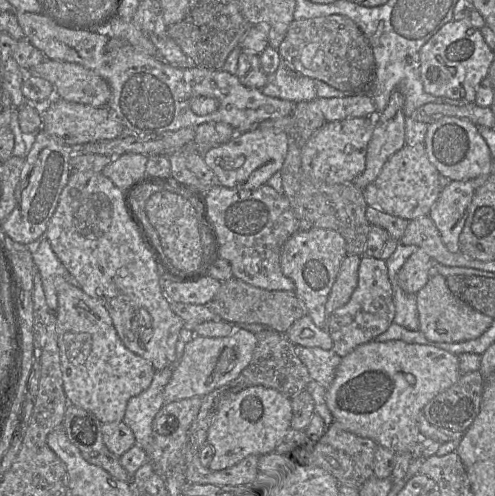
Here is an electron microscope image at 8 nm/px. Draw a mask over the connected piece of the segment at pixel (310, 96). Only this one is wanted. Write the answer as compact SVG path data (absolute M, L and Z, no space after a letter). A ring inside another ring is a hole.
M282 58L274 74L264 85L261 92L269 97L291 101L313 101L316 95L315 80L298 73Z

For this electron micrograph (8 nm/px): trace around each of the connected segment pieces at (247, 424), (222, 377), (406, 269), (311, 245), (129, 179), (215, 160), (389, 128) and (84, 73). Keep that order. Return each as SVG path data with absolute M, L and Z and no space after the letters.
M251 386L224 400L209 427L207 444L214 450L208 469L230 468L249 455L273 454L289 428L291 399L264 386Z
M235 329L226 337L195 335L186 344L184 353L165 386L164 405L191 397L203 398L213 390L231 382L248 366L256 345L256 335L245 329Z
M417 248L404 262L397 273L397 283L406 293L416 294L427 283L428 263L430 256L422 249Z
M323 228L299 230L288 238L281 249L282 272L294 282L295 293L318 328L326 329L329 315L326 313L325 304L346 255L344 238L335 230Z
M125 153L112 159L101 173L109 178L122 191L146 173L148 156L138 153Z
M253 127L237 132L228 142L206 150L202 157L213 171L216 183L226 188L254 190L280 171L289 142L290 137L281 130Z
M394 90L382 112L374 116L374 129L368 143L365 169L354 184L361 190L379 175L387 160L405 144L404 95Z
M46 58L40 64L30 68L27 74L34 74L48 80L55 88L54 96L66 101L101 107L107 106L111 96L111 90L106 80L77 63Z

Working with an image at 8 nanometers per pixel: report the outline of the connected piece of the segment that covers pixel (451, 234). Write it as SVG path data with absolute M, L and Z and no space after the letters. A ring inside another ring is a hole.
M470 180L451 181L441 189L428 214L450 252L459 251L459 236L474 192Z

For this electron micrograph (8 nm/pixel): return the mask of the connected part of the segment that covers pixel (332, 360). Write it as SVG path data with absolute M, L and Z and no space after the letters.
M294 344L293 349L298 358L306 366L311 379L327 389L335 377L341 357L332 349L305 347Z

